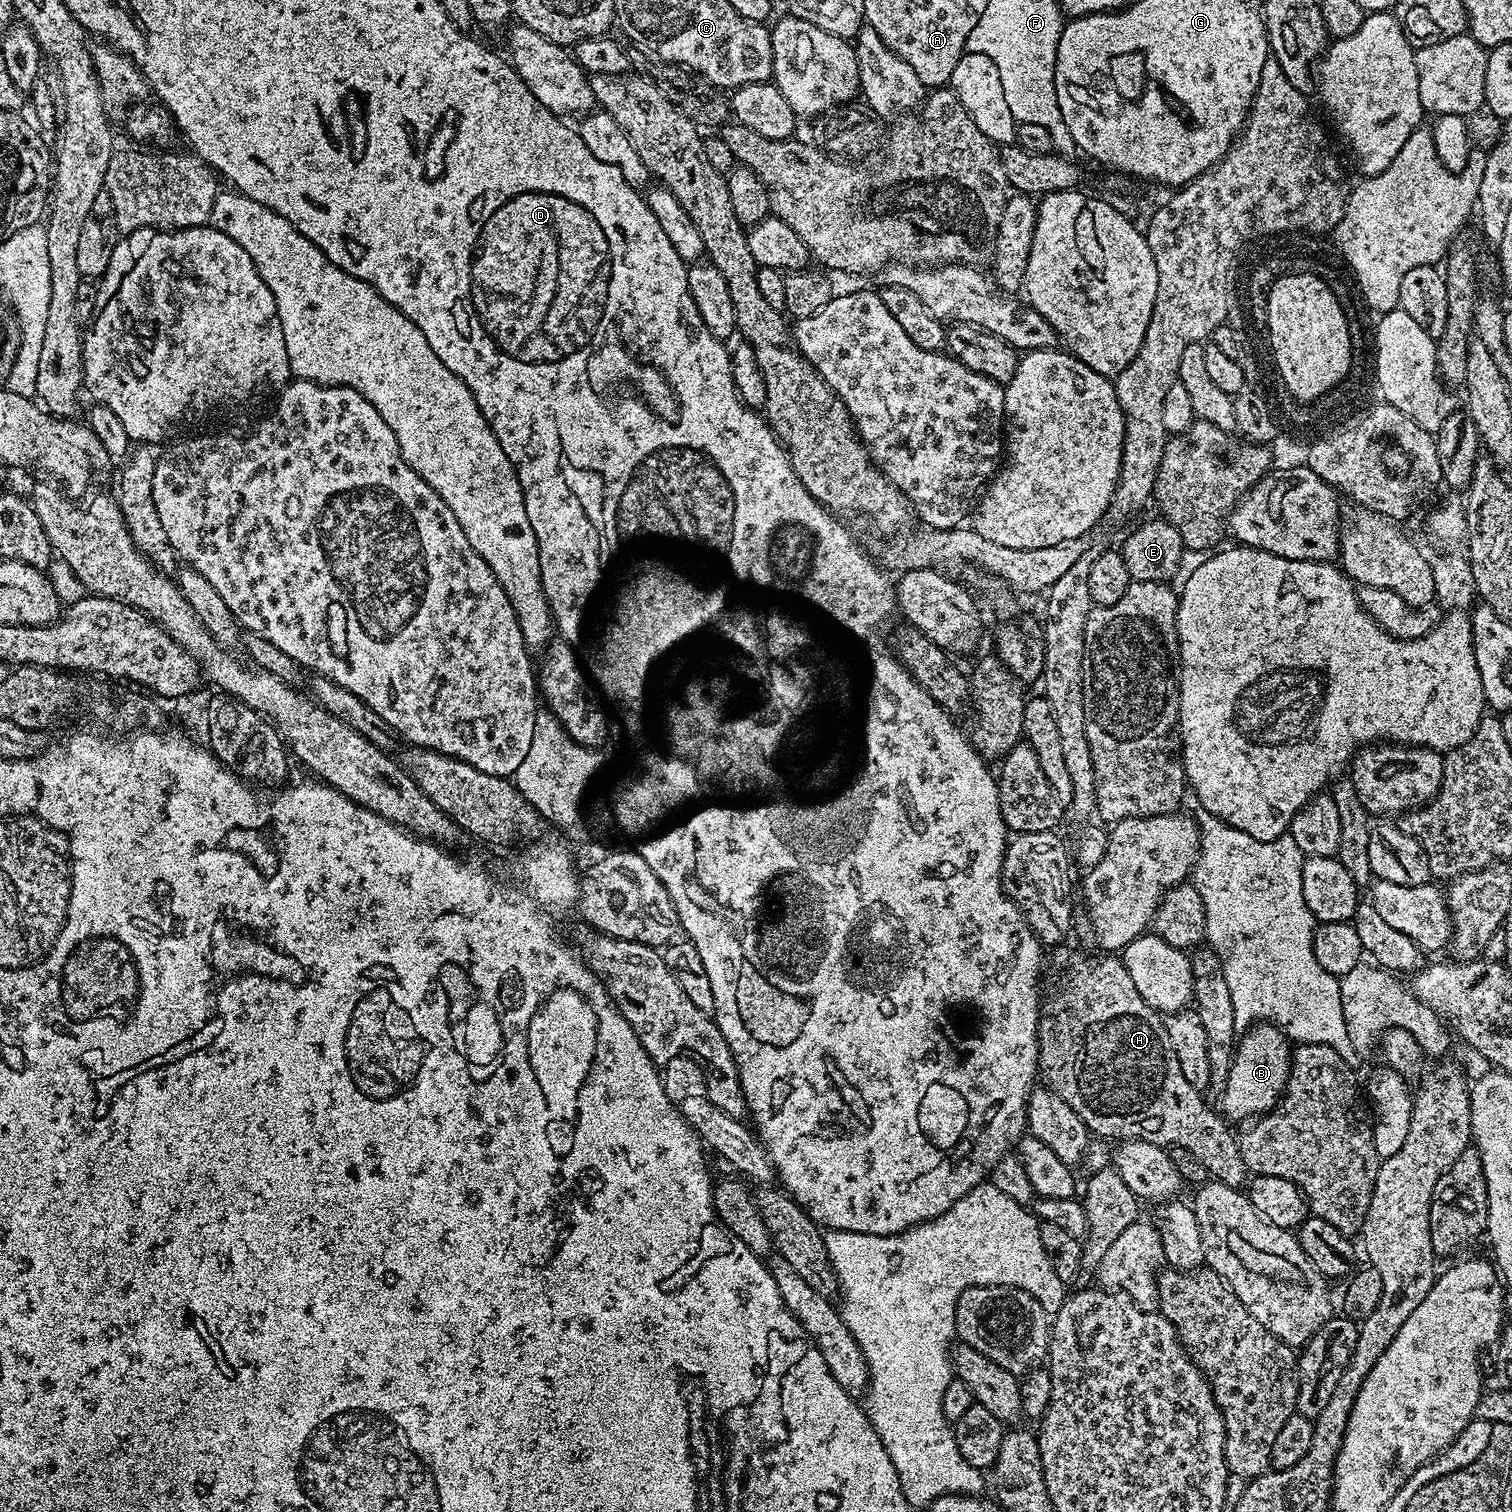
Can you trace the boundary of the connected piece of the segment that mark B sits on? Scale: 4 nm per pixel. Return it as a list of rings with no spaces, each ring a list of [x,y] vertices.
[[[1272,1022],[1253,1024],[1239,1037],[1238,1043],[1235,1045],[1229,1080],[1218,1100],[1224,1107],[1222,1115],[1225,1121],[1248,1120],[1251,1116],[1262,1115],[1261,1117],[1263,1117],[1265,1114],[1271,1113],[1277,1107],[1275,1104],[1282,1100],[1285,1093],[1289,1091],[1293,1071],[1294,1048],[1285,1029]]]

